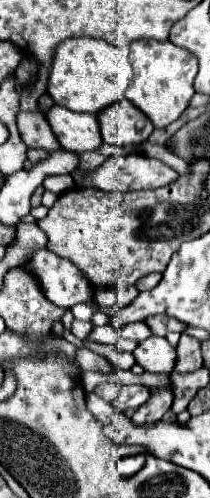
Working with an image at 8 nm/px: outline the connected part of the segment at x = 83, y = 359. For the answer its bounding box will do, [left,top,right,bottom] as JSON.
[76,348,114,374]

